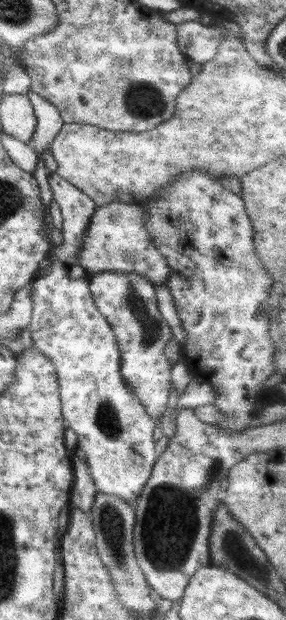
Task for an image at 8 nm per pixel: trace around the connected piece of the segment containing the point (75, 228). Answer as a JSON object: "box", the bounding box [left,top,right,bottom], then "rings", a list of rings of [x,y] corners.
{"box":[27,173,161,505],"rings":[[[56,173],[49,176],[48,183],[54,196],[53,199],[61,209],[63,217],[61,231],[64,243],[61,247],[56,246],[54,250],[51,250],[54,259],[50,266],[44,272],[37,272],[27,284],[30,286],[33,303],[29,326],[31,338],[39,354],[47,356],[47,360],[55,367],[62,415],[67,428],[78,434],[78,449],[82,450],[86,456],[85,464],[89,466],[96,486],[96,494],[119,496],[133,505],[151,476],[153,464],[159,458],[155,450],[156,441],[153,439],[153,434],[155,434],[155,428],[161,425],[161,418],[152,419],[146,413],[142,402],[135,398],[131,390],[125,386],[126,382],[120,373],[121,354],[115,342],[115,334],[111,332],[107,319],[95,306],[89,288],[90,274],[81,268],[78,261],[82,238],[97,207],[95,201]]]}

